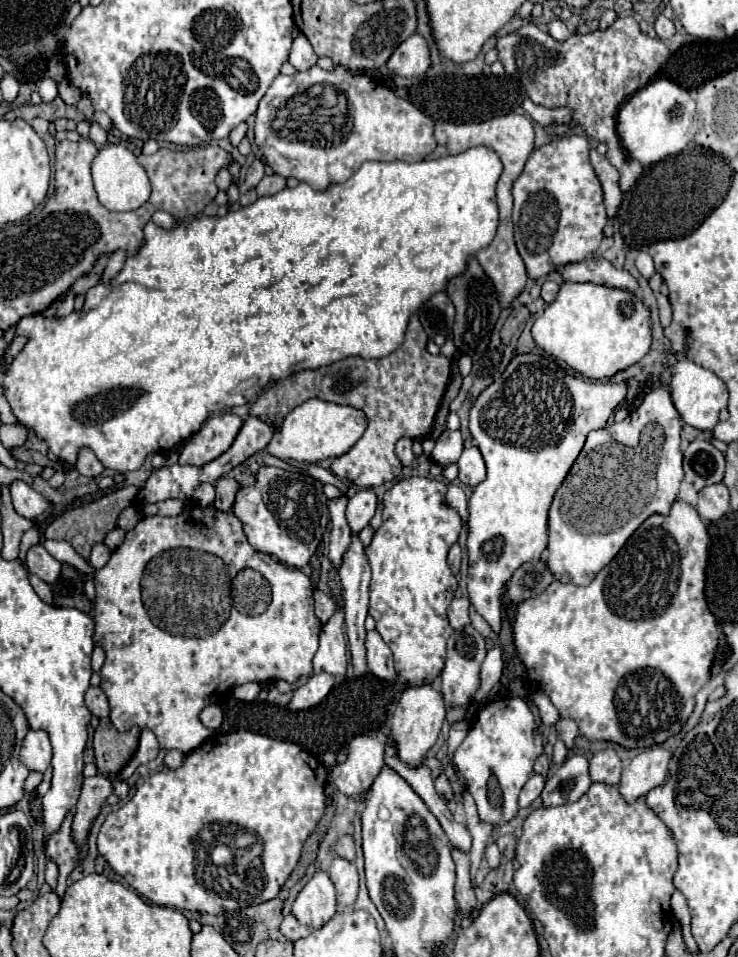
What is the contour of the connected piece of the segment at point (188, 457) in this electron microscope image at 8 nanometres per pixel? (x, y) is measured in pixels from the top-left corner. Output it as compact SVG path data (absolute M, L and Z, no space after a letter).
M234 413L212 415L202 425L202 429L184 443L180 451L180 463L206 465L214 461L224 451L228 451L228 447L234 443L242 425L244 425L244 419Z

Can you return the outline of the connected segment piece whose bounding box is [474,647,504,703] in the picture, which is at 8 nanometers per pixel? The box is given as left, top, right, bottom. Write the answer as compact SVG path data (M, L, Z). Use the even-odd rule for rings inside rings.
M494 647L494 649L490 649L486 661L482 663L482 671L480 671L482 687L480 687L480 689L476 691L476 695L474 695L474 703L484 703L486 697L488 697L488 691L500 681L504 663L502 663L502 657L498 657L498 655L500 655L500 649Z

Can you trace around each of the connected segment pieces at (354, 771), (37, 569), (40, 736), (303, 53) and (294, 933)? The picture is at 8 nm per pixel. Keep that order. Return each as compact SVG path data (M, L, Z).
M364 733L350 741L348 761L332 769L334 785L348 797L362 797L384 767L384 743L376 733Z
M40 543L32 545L26 553L26 565L30 573L36 573L46 583L54 583L60 575L60 561L56 561Z
M28 731L22 749L20 749L20 761L30 771L44 773L50 767L52 761L52 747L48 741L48 735L44 731Z
M300 33L290 49L290 63L298 69L298 71L306 71L308 67L314 67L318 61L318 55L314 53L310 41Z
M288 915L288 917L282 921L280 931L282 931L282 935L284 935L286 939L296 941L296 939L302 939L304 935L308 935L308 933L310 933L310 927L302 925L294 915Z

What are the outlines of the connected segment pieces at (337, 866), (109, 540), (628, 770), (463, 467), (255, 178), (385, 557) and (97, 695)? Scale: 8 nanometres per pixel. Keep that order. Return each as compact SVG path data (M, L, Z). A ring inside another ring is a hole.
M336 857L328 869L328 875L338 891L338 905L352 907L358 897L358 871L356 865Z
M116 527L116 529L112 529L112 531L106 535L104 545L108 545L110 549L116 549L116 547L124 541L124 537L126 537L126 533L124 533L120 527Z
M662 747L644 749L636 755L624 769L620 779L620 793L626 803L634 803L638 797L644 797L650 789L664 783L668 775L670 751Z
M470 447L470 449L464 449L460 461L458 461L458 469L460 469L460 481L470 485L470 487L476 487L478 483L482 483L486 479L486 465L484 465L484 459L482 459L482 453L478 447Z
M254 159L254 163L248 167L248 173L246 173L246 179L240 183L240 193L246 193L250 189L254 189L258 185L258 181L264 177L264 163L260 159Z
M410 477L394 483L394 487L388 489L382 499L382 525L374 533L374 539L366 549L366 557L372 567L368 613L376 621L376 631L392 649L396 675L412 685L436 681L446 663L446 641L454 631L448 623L446 609L448 603L454 599L456 577L446 563L446 555L448 549L458 541L462 519L454 509L444 503L444 495L446 483L440 479Z
M90 687L86 691L86 707L96 717L108 717L108 713L110 713L108 699L106 699L106 695L104 695L104 691L100 687Z

